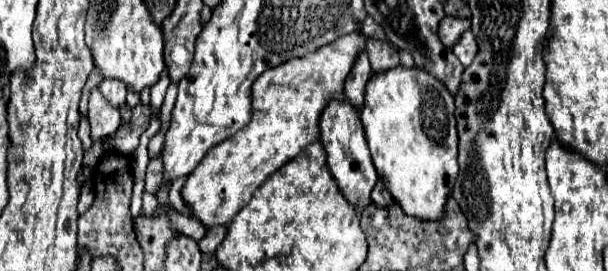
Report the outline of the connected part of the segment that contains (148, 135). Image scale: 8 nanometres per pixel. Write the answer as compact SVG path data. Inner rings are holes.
M160 111L150 119L150 127L144 131L144 135L140 137L140 141L144 141L144 143L148 143L156 133L160 131Z

